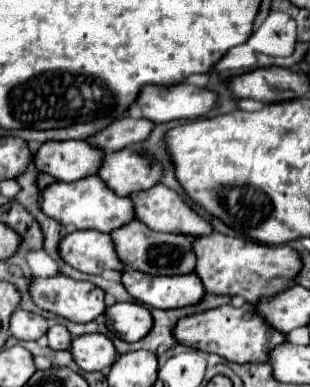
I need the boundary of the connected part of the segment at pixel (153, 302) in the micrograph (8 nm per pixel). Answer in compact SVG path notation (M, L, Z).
M122 271L124 289L138 301L158 309L194 305L204 297L204 285L196 273L186 275L148 275L142 271Z

